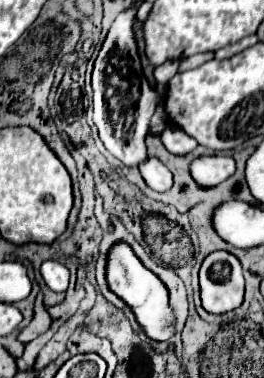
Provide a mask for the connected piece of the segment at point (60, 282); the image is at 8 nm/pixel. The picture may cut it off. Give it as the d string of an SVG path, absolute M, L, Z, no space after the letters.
M46 260L40 266L40 274L46 282L46 286L54 292L66 292L68 288L68 280L70 280L70 270L58 262L58 260Z

